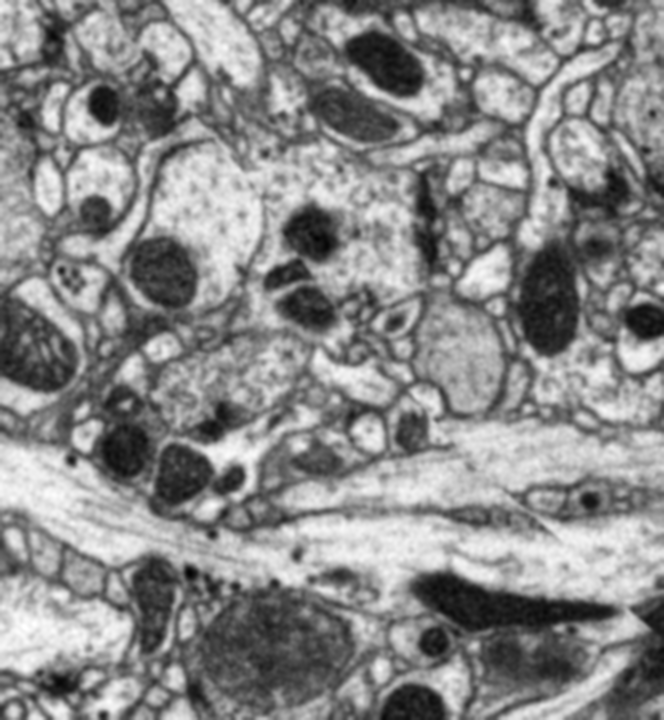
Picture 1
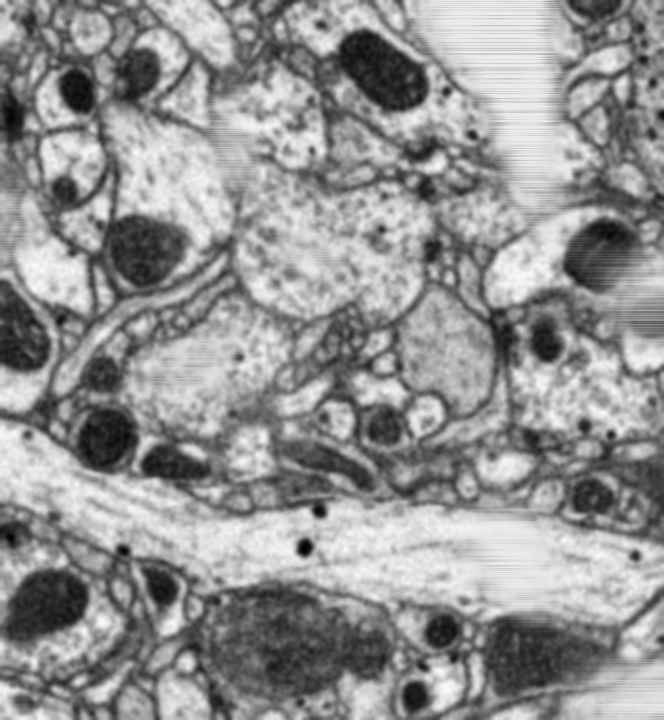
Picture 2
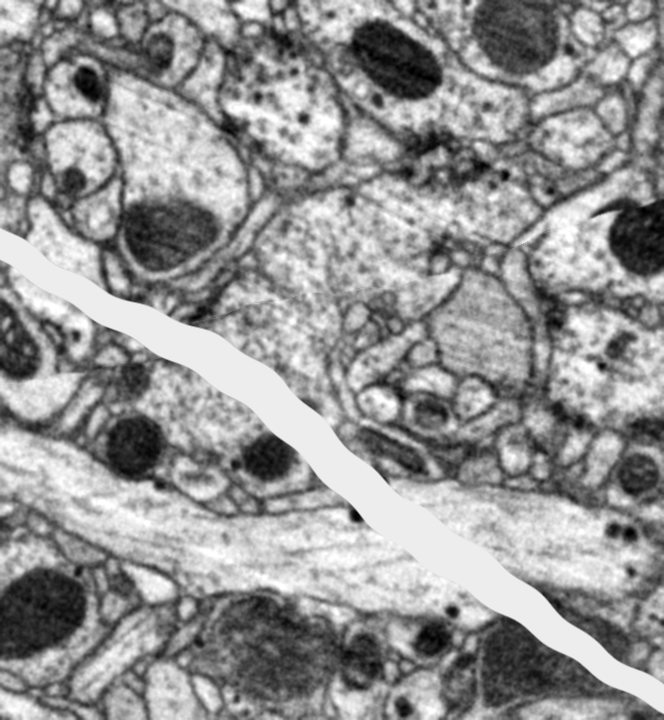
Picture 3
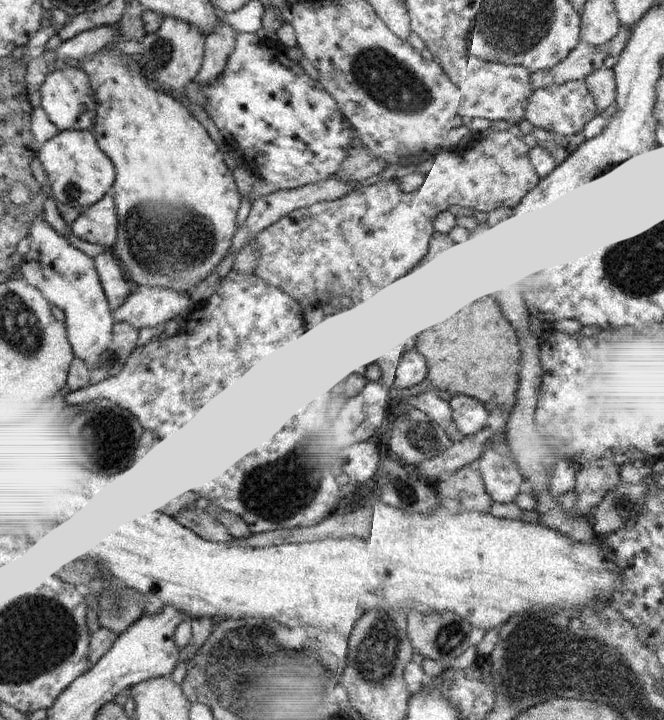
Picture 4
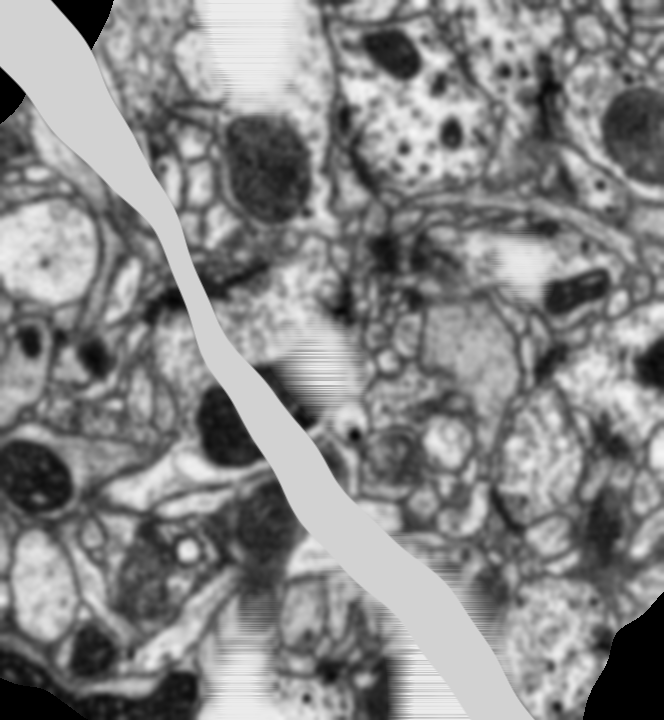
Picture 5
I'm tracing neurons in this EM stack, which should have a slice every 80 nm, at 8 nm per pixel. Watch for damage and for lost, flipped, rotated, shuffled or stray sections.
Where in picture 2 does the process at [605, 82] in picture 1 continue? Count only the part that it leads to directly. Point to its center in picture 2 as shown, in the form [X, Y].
[595, 125]

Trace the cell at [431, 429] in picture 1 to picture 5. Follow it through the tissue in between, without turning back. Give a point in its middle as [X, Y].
[414, 399]

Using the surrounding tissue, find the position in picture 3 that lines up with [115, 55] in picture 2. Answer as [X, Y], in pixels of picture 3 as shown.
[124, 48]

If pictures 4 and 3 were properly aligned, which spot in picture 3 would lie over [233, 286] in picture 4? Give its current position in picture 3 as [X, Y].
[246, 278]

